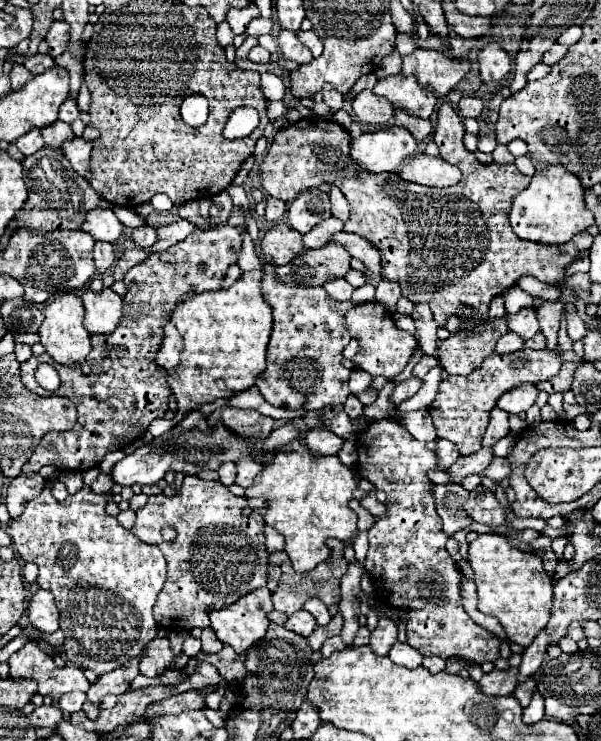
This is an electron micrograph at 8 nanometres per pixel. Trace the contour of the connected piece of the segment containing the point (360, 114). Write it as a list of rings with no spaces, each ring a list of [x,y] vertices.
[[[372,90],[360,92],[352,102],[352,110],[356,118],[360,118],[360,122],[366,122],[366,124],[384,126],[392,122],[392,116],[394,116],[394,108],[390,106],[390,102],[384,102],[384,98],[378,98]]]

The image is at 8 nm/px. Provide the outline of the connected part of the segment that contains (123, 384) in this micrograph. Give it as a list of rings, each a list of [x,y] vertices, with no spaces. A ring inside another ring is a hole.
[[[228,224],[228,226],[216,226],[216,228],[212,228],[212,230],[194,230],[194,232],[188,234],[182,242],[170,246],[170,250],[164,250],[164,252],[158,252],[158,254],[150,254],[150,258],[148,258],[146,262],[134,266],[134,268],[124,276],[124,282],[126,282],[126,286],[128,286],[128,294],[124,296],[124,306],[122,306],[124,314],[122,314],[122,318],[120,318],[118,328],[116,328],[112,334],[106,334],[106,336],[104,336],[104,334],[90,334],[92,350],[90,350],[90,354],[86,356],[86,362],[84,362],[84,364],[74,364],[74,366],[56,364],[56,366],[54,366],[54,360],[52,360],[48,354],[42,354],[42,356],[36,356],[36,358],[32,356],[30,360],[26,360],[26,362],[20,364],[20,380],[22,380],[22,384],[24,384],[26,390],[36,392],[38,396],[66,396],[66,398],[70,398],[70,400],[76,404],[76,408],[78,408],[78,422],[76,422],[76,426],[74,426],[72,430],[68,430],[66,434],[46,434],[46,438],[42,438],[42,442],[40,442],[38,448],[34,450],[32,458],[22,466],[22,472],[38,472],[42,466],[50,466],[50,464],[52,464],[56,470],[62,470],[62,472],[66,472],[66,470],[68,470],[68,472],[86,472],[86,470],[90,470],[90,468],[96,468],[96,466],[102,462],[102,458],[104,458],[106,452],[120,450],[120,448],[124,448],[124,446],[136,442],[136,440],[146,432],[146,428],[148,428],[148,424],[150,424],[152,420],[164,418],[164,414],[168,412],[170,386],[168,386],[168,382],[166,382],[166,372],[164,372],[164,370],[158,370],[158,366],[154,364],[154,354],[158,352],[158,346],[162,344],[162,326],[170,320],[170,314],[172,314],[172,310],[176,308],[176,302],[178,302],[184,294],[200,294],[200,292],[208,292],[208,290],[218,290],[218,288],[222,288],[222,278],[224,278],[228,266],[236,264],[236,260],[238,260],[240,246],[242,246],[242,236],[244,236],[244,228],[242,228],[242,226],[230,226],[230,224]],[[38,362],[46,362],[46,364],[50,364],[50,366],[54,366],[54,368],[58,370],[58,374],[60,374],[60,388],[58,388],[58,390],[48,392],[48,390],[44,390],[44,388],[38,386],[38,382],[34,380],[34,370],[36,370]]]

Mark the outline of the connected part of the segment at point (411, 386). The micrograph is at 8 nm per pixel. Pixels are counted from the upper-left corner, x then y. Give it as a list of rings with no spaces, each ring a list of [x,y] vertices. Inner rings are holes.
[[[406,378],[404,382],[396,384],[394,392],[390,394],[390,402],[392,402],[394,406],[398,406],[402,400],[412,398],[412,396],[418,392],[420,386],[422,386],[422,380],[418,380],[418,378]]]

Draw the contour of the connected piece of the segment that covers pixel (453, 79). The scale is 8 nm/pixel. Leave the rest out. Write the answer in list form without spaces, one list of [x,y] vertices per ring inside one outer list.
[[[414,50],[402,56],[402,74],[414,76],[418,84],[428,88],[436,98],[444,98],[468,72],[468,58],[456,60],[434,50]]]

